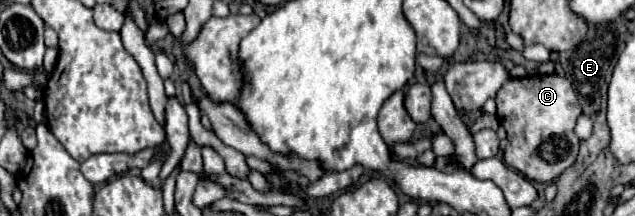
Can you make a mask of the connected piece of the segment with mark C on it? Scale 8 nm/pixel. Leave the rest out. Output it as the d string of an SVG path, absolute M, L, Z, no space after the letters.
M525 76L509 78L495 96L497 118L507 130L509 146L505 162L535 182L553 182L577 158L577 136L573 132L581 104L565 76Z

